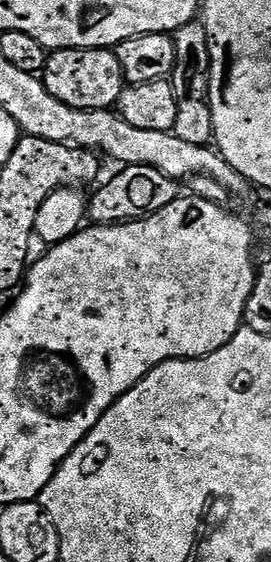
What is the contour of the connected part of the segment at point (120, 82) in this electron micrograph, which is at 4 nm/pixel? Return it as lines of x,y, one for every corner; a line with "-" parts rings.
54,50
44,65
42,81
46,92
70,108
110,110
119,103
126,85
122,64
111,50

